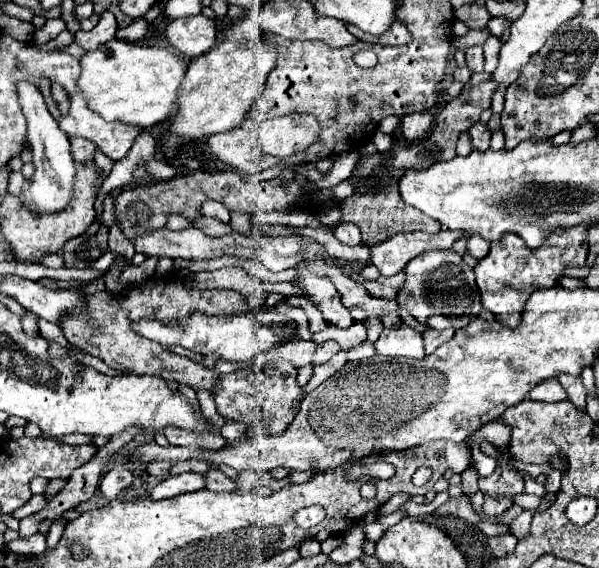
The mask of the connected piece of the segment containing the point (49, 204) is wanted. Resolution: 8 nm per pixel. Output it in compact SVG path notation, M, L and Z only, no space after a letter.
M27 81L19 83L17 87L19 87L19 103L27 117L27 139L29 139L31 151L33 151L33 165L35 165L35 171L27 179L27 185L23 187L19 199L25 209L41 213L41 215L51 215L51 213L67 209L67 203L71 203L71 199L73 199L75 159L71 155L71 149L69 149L71 145L69 145L67 135L59 129L55 117L47 109L39 89Z

